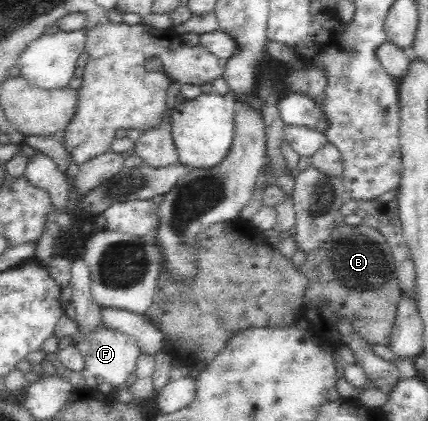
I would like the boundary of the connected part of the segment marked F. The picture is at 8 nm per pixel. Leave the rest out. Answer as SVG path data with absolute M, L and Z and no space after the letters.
M65 314L57 323L54 334L58 338L74 337L74 344L78 345L84 358L84 367L81 373L85 378L87 387L96 387L95 377L101 377L103 381L109 383L113 391L118 387L127 387L129 377L136 371L136 364L141 353L135 337L113 330L105 330L103 325L100 325L98 331L93 334L80 335L77 321L69 320Z

